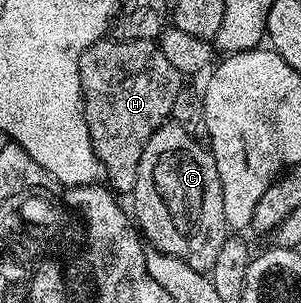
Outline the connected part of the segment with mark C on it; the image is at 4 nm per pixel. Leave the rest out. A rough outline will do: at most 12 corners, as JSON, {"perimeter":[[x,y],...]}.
{"perimeter":[[162,124],[139,158],[136,227],[212,273],[227,225],[212,151]]}

